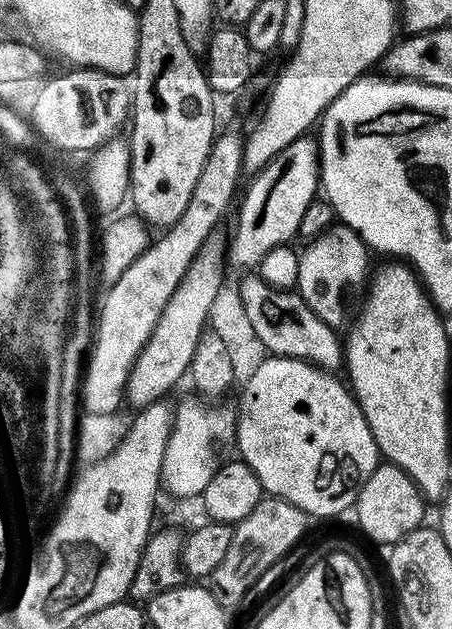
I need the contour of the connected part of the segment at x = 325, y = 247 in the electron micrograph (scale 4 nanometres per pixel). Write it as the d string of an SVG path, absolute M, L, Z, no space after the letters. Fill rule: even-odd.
M333 223L327 231L307 242L299 254L298 279L295 292L326 323L329 328L339 330L340 325L347 326L353 320L358 309L358 302L365 296L370 280L368 256L370 250L349 225Z

